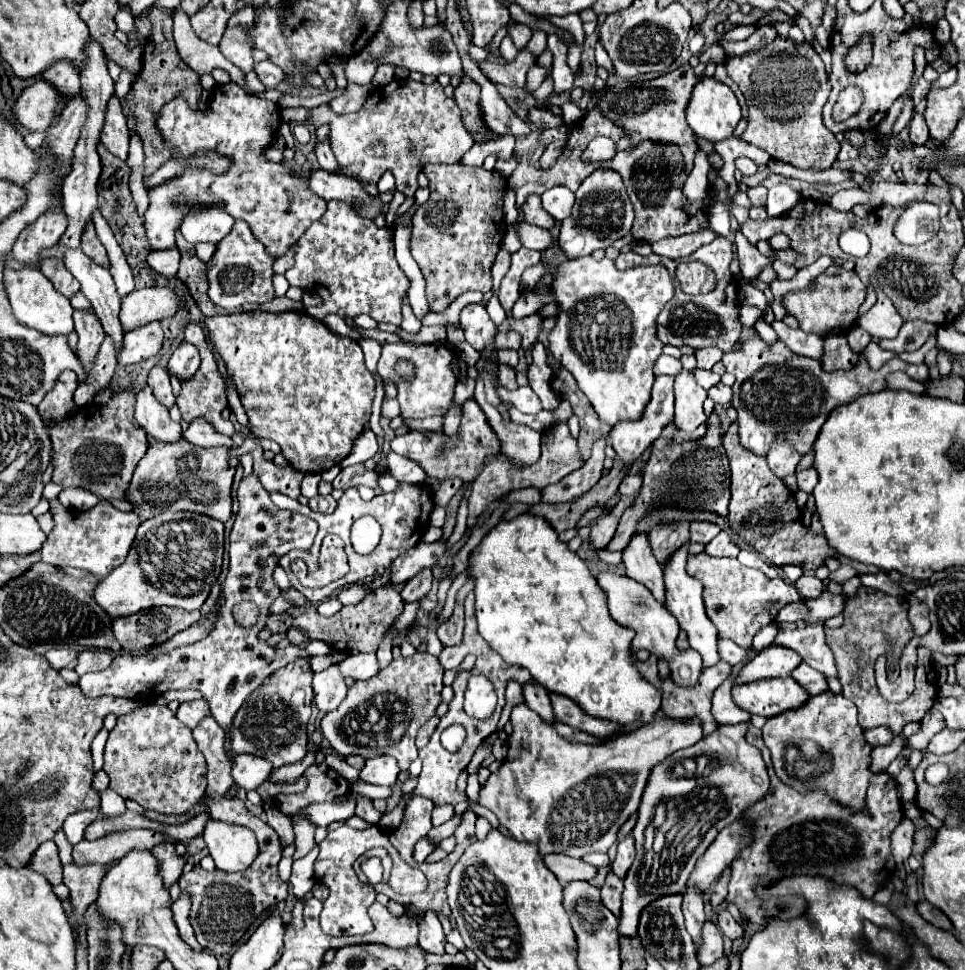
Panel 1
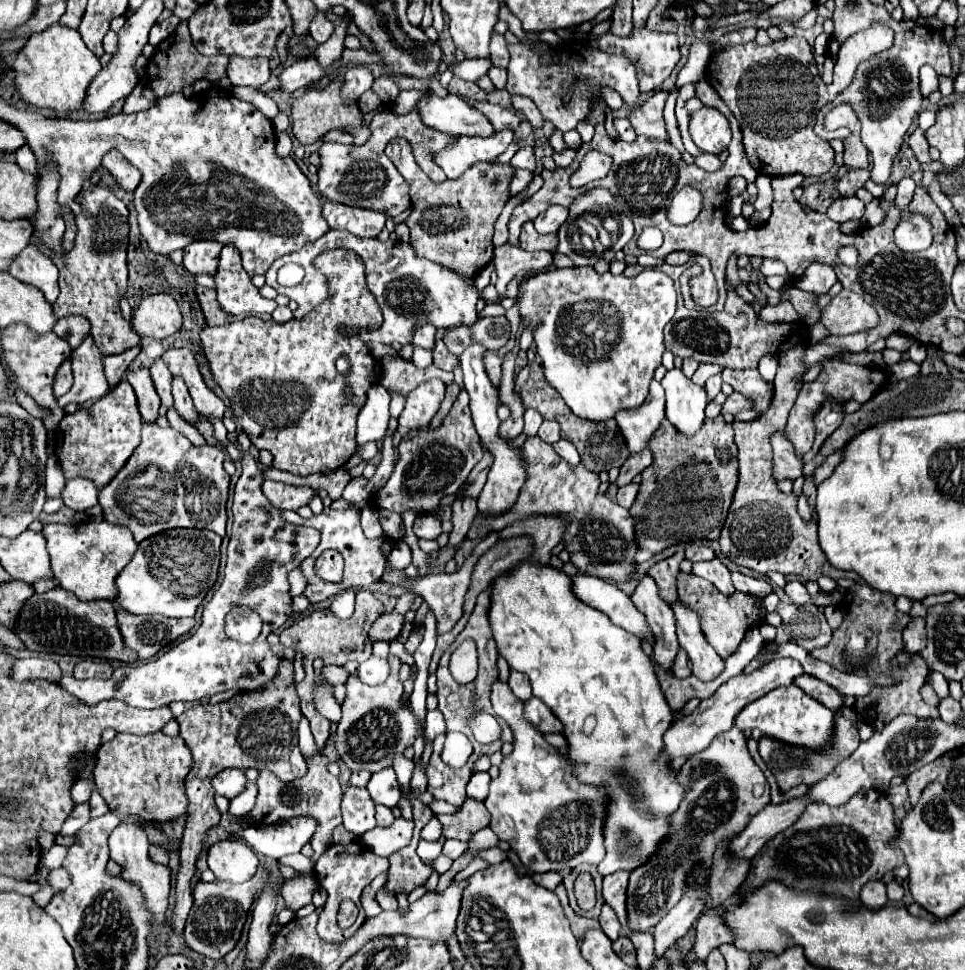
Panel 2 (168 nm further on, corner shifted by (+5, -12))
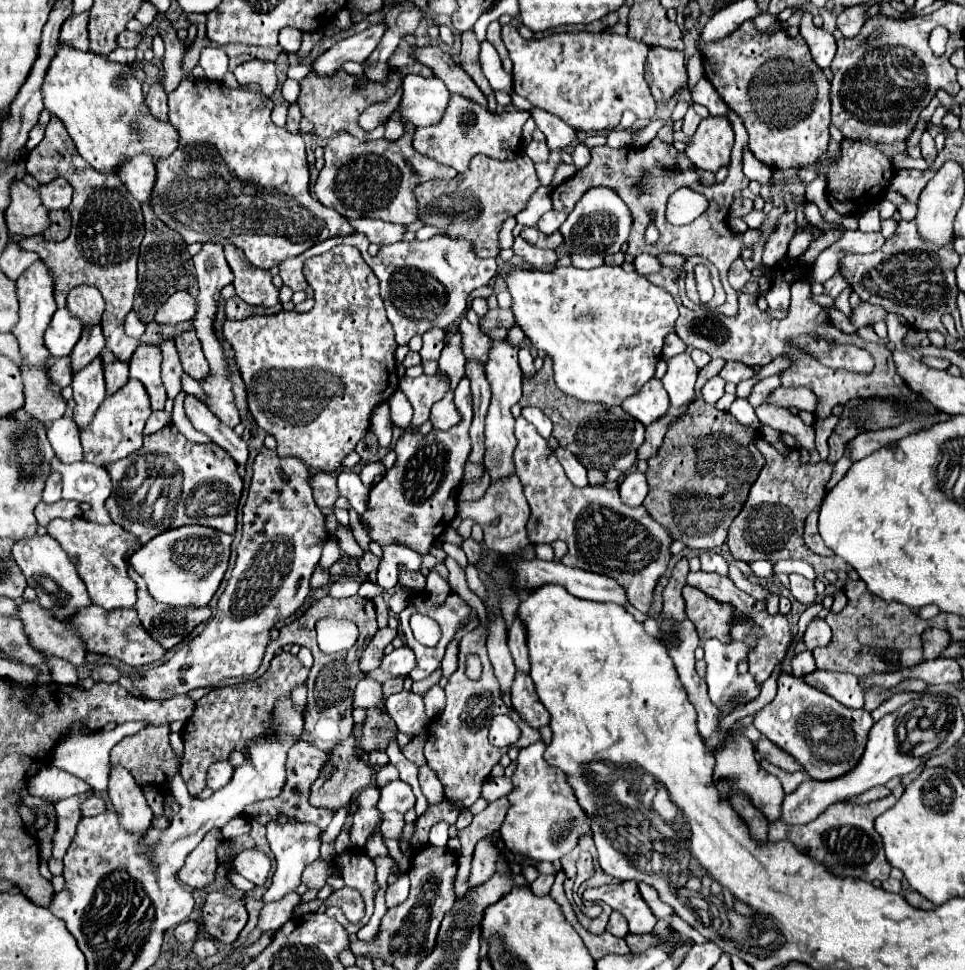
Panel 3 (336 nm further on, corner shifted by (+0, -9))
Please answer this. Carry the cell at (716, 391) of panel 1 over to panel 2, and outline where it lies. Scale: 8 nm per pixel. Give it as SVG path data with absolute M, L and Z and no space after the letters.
M734 391L734 393L728 397L728 401L724 403L722 415L728 415L728 413L730 413L730 415L738 415L740 411L748 411L748 409L752 409L752 407L754 407L754 403L752 403L750 397Z

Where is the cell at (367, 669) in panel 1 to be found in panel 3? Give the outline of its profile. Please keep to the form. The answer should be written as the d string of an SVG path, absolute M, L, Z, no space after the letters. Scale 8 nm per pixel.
M401 646L393 650L391 654L385 654L381 660L381 668L389 672L391 676L401 676L409 674L415 668L415 654L409 646Z

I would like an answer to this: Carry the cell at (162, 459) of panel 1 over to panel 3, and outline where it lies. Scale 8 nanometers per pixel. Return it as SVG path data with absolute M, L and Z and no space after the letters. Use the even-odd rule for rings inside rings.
M171 424L159 432L147 434L143 438L143 448L135 456L127 456L107 466L107 472L113 482L113 492L105 502L105 508L111 520L123 526L127 532L133 532L141 544L147 544L153 536L187 526L201 524L215 530L233 534L237 504L243 490L243 480L237 474L237 464L219 448L217 444L193 444ZM147 486L147 496L137 502L137 496L129 496L129 488ZM167 498L163 516L155 516L155 502Z

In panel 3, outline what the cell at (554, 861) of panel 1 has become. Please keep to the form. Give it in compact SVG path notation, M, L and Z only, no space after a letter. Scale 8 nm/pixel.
M539 874L537 880L531 882L531 890L533 890L537 896L549 894L549 890L551 890L551 886L553 886L553 880L555 880L553 874Z

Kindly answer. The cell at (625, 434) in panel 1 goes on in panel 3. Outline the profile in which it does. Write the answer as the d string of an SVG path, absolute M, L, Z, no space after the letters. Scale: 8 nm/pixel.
M651 378L639 394L627 398L623 404L623 410L631 416L635 416L635 420L639 420L641 424L649 426L651 422L659 420L661 416L667 414L669 410L669 396L661 384L661 380Z

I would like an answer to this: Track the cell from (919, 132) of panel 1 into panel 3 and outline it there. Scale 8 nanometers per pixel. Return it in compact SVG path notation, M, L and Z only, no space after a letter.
M927 130L921 134L921 142L919 142L919 146L921 146L921 154L923 154L925 162L927 162L927 164L933 164L935 158L937 158L937 148L935 148L933 136L931 136Z

